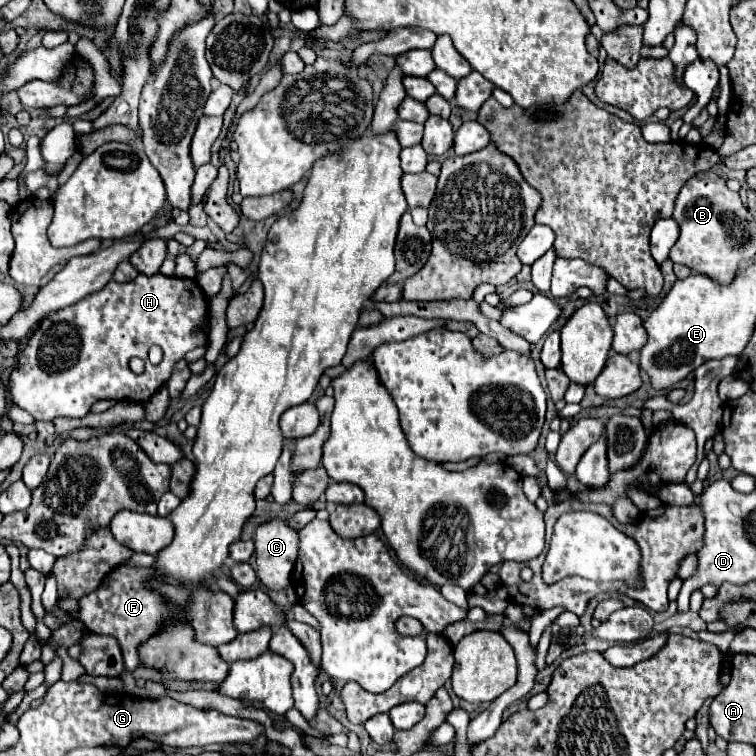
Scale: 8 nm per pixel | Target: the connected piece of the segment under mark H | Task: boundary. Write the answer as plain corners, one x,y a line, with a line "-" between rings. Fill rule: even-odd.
139,273
137,279
127,283
109,281
101,291
71,307
49,313
47,319
41,321
39,329
19,353
19,365
9,379
9,397
15,405
23,407
41,421
53,421
55,417
85,417
91,405
101,399
143,405
169,381
175,363
181,361
185,353
195,347
209,347
209,337
205,333
209,315
207,309
209,303
205,293
199,289
197,281
191,283
191,279
167,277
163,273
147,277
-
151,345
159,345
163,349
163,361
159,365
151,365
147,359
-
133,357
141,357
145,361
145,371
141,375
133,373
129,367
129,359

